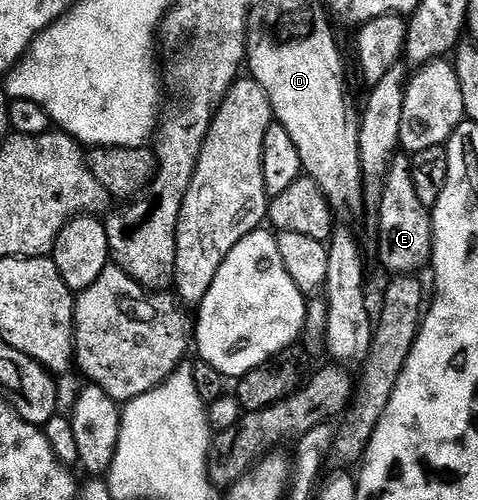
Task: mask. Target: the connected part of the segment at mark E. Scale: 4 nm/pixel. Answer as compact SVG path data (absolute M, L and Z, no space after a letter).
M396 156L384 180L384 192L379 214L379 258L391 276L415 276L418 270L428 269L435 249L435 234L431 230L432 211L421 204L414 184L412 159Z

